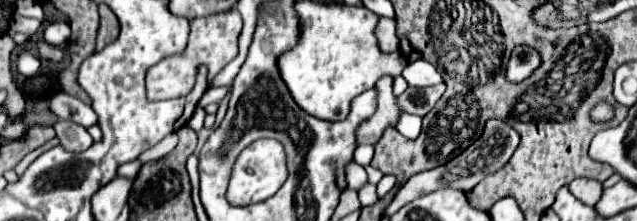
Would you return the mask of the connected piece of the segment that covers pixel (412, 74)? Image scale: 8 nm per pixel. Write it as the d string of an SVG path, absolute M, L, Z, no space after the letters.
M418 58L418 60L410 62L404 68L402 76L408 82L408 86L434 86L434 84L442 82L442 76L436 70L436 66L432 66L424 58Z

